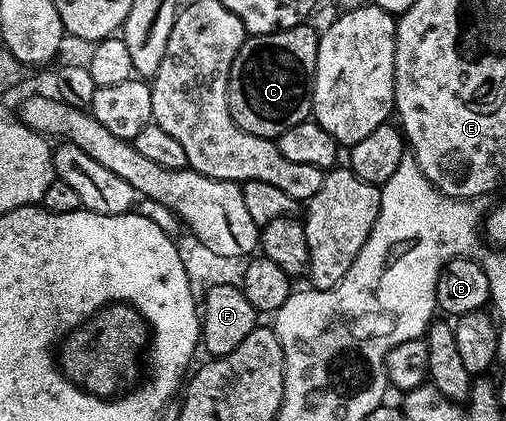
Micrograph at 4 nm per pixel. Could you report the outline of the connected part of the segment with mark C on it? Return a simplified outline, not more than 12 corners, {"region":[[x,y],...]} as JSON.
{"region":[[311,24],[244,41],[227,85],[242,130],[275,140],[312,117]]}

